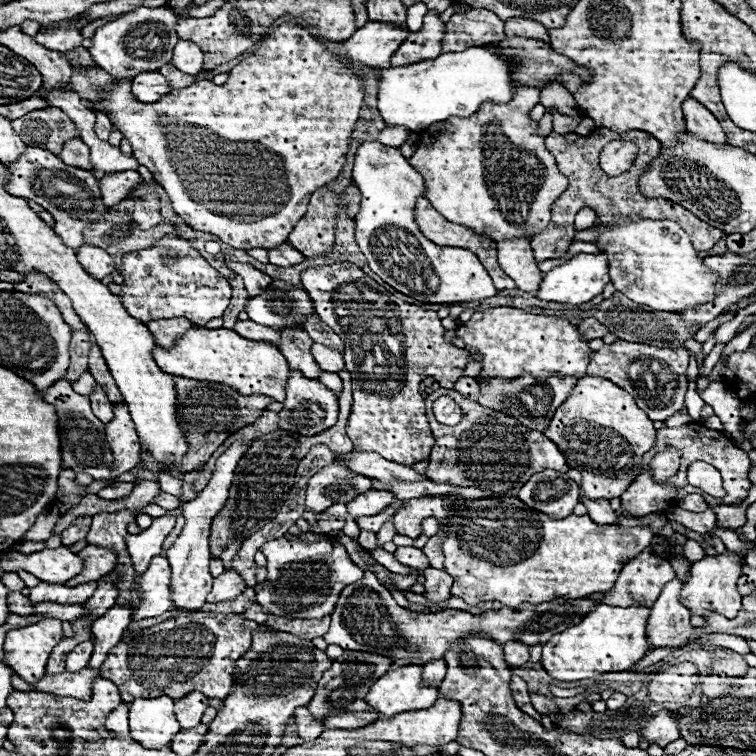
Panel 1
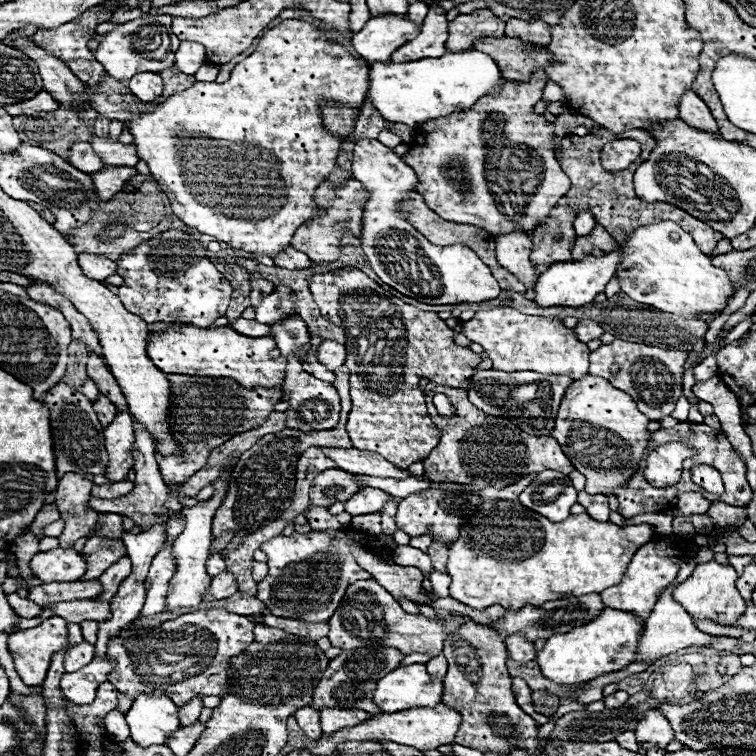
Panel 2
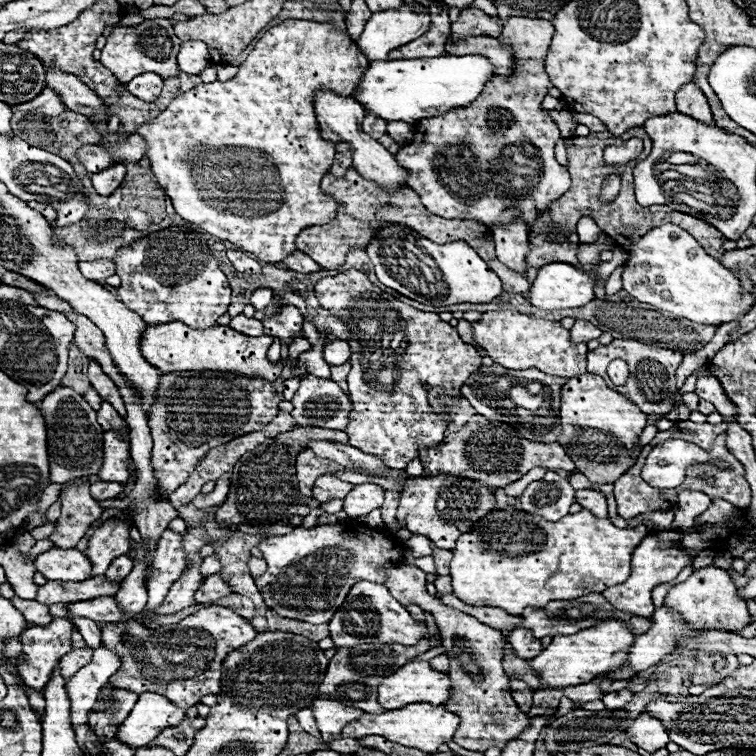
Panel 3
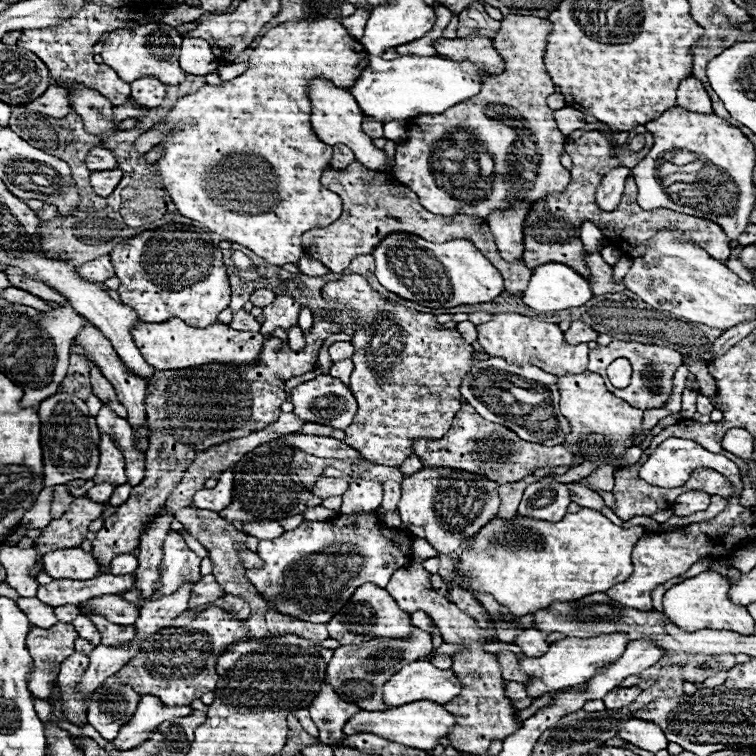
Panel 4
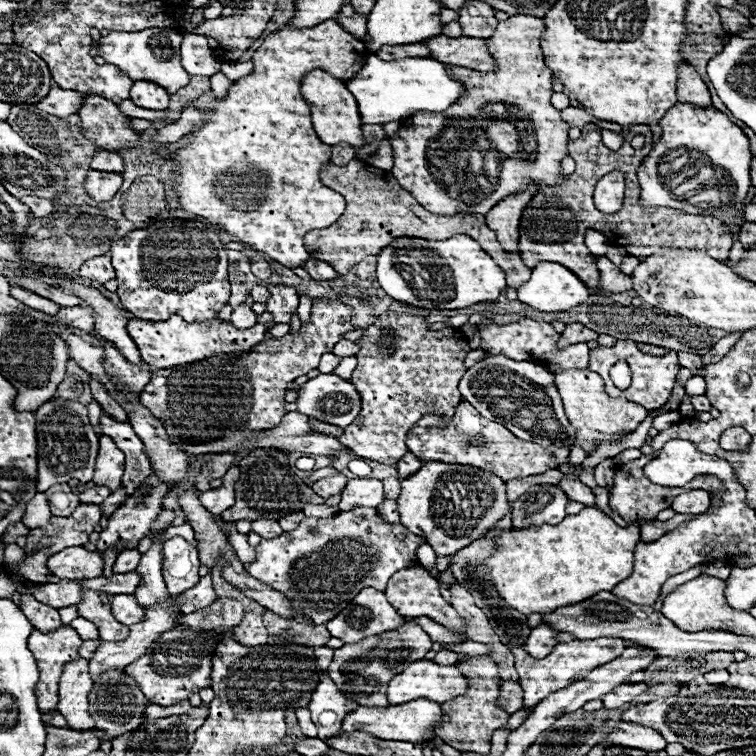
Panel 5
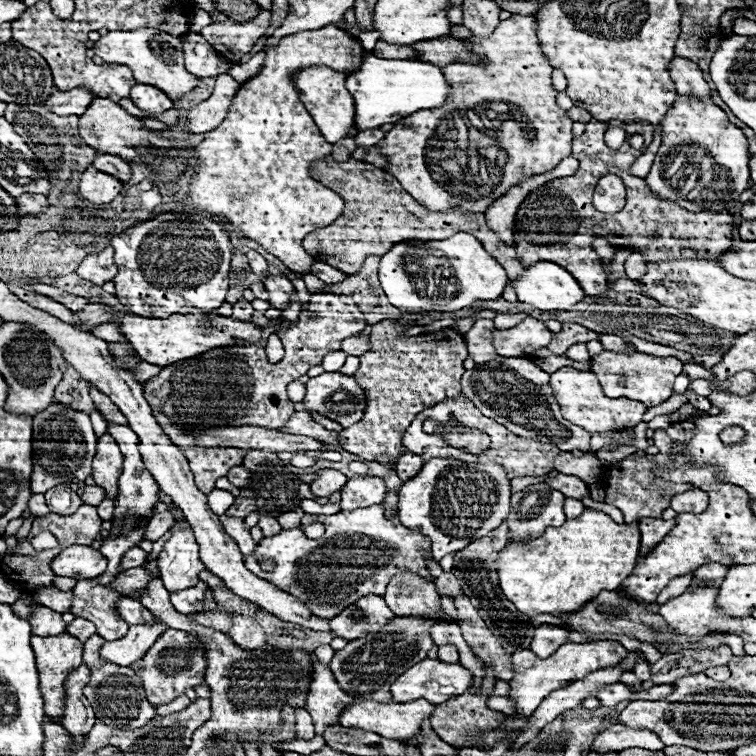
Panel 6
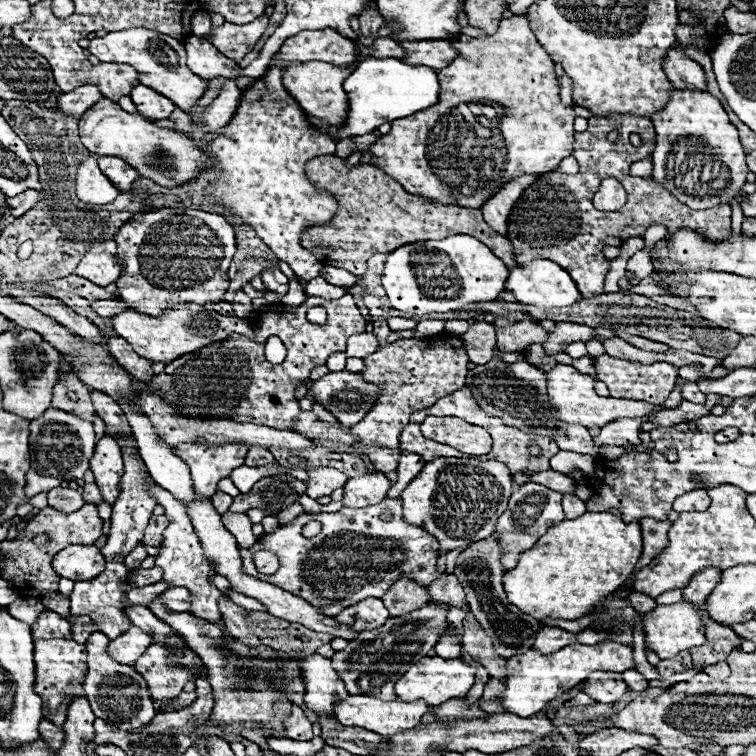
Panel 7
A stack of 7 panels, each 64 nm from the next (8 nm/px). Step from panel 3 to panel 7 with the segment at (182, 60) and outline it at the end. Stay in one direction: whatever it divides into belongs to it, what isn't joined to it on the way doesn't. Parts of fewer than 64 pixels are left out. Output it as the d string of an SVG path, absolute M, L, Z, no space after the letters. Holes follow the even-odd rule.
M190 36L190 38L186 38L184 48L188 52L188 68L204 80L212 80L218 76L235 78L241 94L256 82L255 78L238 76L238 64L234 60L226 58L222 52L214 50L214 46L210 46L210 42L206 38Z

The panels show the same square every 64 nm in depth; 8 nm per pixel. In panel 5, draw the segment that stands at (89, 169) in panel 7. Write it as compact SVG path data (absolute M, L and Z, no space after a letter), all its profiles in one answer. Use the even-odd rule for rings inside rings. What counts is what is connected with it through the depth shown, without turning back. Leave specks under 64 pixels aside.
M90 170L86 176L86 192L98 200L98 202L106 202L110 198L114 198L114 194L118 192L122 184L122 174L114 174L114 172L98 172L98 170Z

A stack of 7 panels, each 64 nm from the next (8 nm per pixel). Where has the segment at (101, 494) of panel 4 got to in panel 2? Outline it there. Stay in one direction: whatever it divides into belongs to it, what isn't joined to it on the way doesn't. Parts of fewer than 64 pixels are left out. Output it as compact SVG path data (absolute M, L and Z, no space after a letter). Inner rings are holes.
M112 482L104 486L94 486L92 496L96 498L118 498L122 494L128 494L132 490L132 482Z

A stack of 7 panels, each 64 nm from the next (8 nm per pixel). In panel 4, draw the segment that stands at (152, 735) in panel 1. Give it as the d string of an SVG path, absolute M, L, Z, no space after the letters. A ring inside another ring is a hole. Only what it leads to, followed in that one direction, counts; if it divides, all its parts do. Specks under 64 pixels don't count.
M144 694L138 702L138 708L130 722L118 730L114 744L118 750L128 750L130 746L138 746L158 730L162 722L172 722L176 718L188 716L192 712L190 706L166 706L160 698Z

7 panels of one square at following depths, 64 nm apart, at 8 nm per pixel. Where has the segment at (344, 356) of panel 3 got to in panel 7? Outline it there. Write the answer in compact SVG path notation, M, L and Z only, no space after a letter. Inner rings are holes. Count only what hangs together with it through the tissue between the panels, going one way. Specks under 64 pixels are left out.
M368 332L354 334L346 342L346 356L364 358L364 356L372 354L376 350L376 346L378 346L378 340L374 338L374 334L368 334Z

